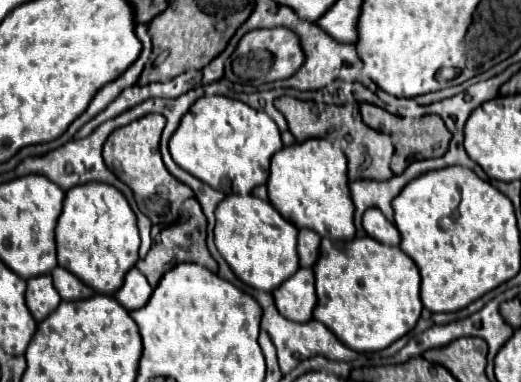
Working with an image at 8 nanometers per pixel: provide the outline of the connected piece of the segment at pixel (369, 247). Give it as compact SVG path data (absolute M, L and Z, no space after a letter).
M354 238L352 242L338 246L334 240L322 240L320 256L314 264L318 304L314 308L314 320L322 322L334 336L356 352L378 352L392 342L408 334L422 312L420 300L420 274L418 266L396 246L384 246L372 238Z

